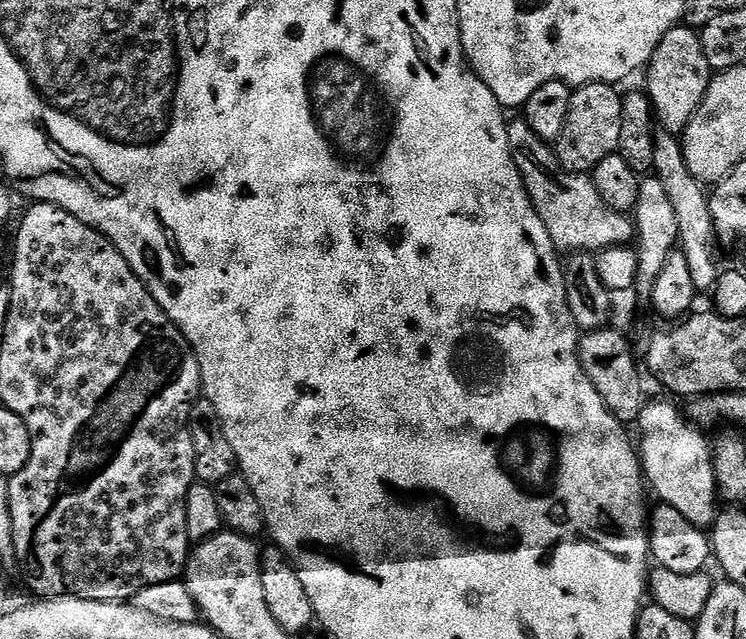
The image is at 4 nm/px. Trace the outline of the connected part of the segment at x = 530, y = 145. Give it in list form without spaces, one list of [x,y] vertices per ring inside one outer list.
[[[516,118],[516,121],[508,124],[508,141],[510,154],[520,171],[524,189],[532,199],[532,207],[536,209],[538,218],[542,218],[546,234],[550,234],[557,250],[564,254],[599,254],[606,248],[622,248],[633,243],[633,221],[623,212],[604,207],[598,190],[587,175],[563,171],[556,161],[553,149],[531,132],[523,118]]]

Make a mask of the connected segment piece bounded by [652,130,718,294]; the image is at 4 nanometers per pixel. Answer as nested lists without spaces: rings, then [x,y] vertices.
[[[657,131],[652,138],[652,153],[654,154],[652,172],[658,182],[662,182],[662,187],[666,190],[666,195],[674,208],[675,221],[678,222],[678,244],[686,258],[686,266],[690,266],[690,278],[694,278],[697,293],[711,293],[716,286],[718,267],[716,268],[716,256],[712,253],[715,228],[712,225],[708,205],[709,193],[705,185],[690,174],[681,141],[673,133]]]

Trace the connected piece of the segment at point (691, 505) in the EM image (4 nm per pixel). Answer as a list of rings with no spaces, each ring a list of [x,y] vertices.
[[[671,399],[668,400],[645,403],[644,409],[640,412],[638,455],[644,469],[644,479],[647,487],[656,491],[661,505],[678,510],[686,523],[708,530],[718,515],[716,475],[712,465],[714,448],[710,440],[704,437],[707,435],[691,423],[681,409],[679,412],[671,404]]]

